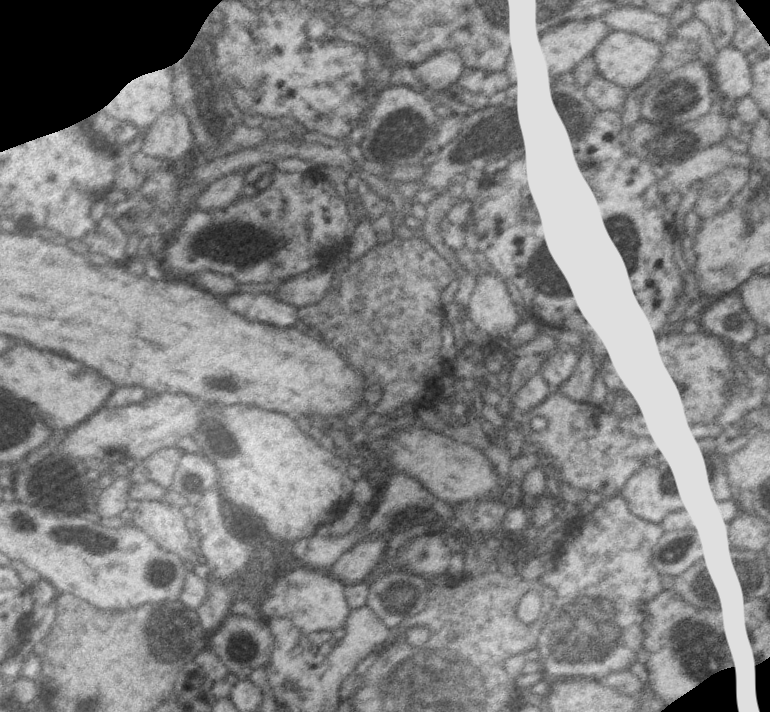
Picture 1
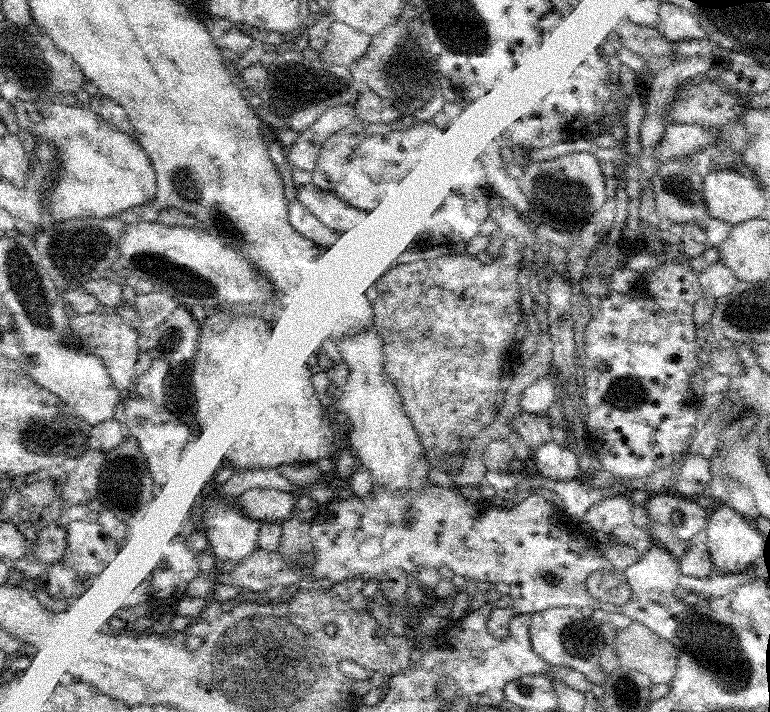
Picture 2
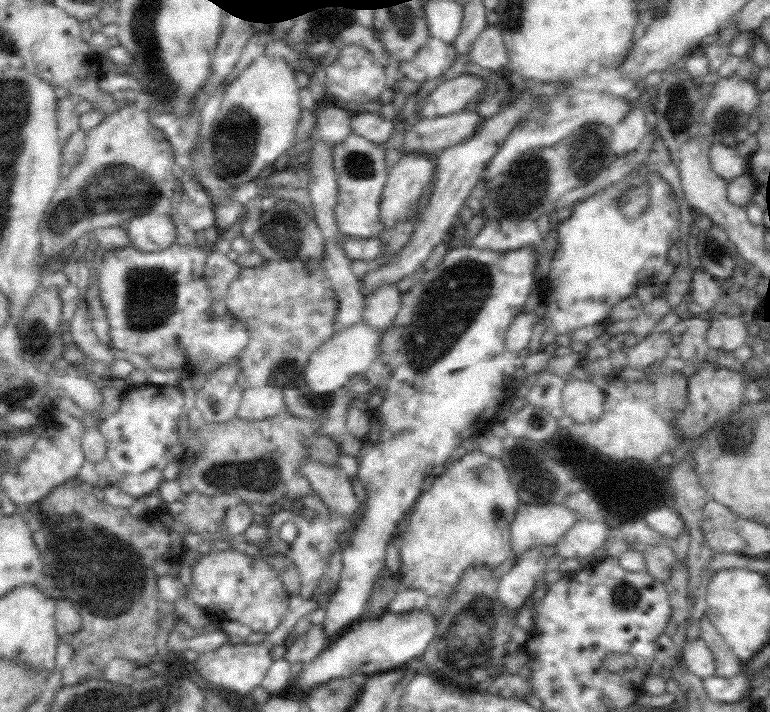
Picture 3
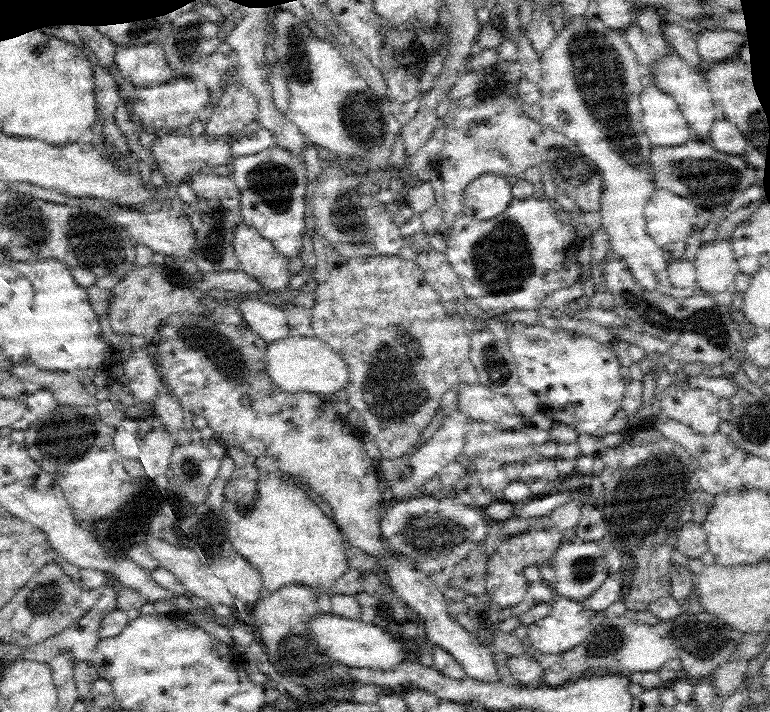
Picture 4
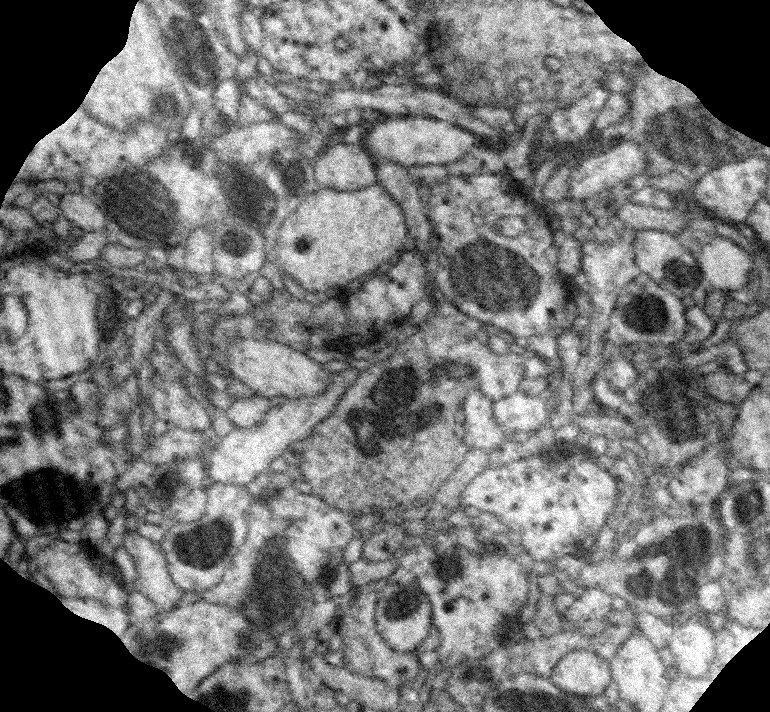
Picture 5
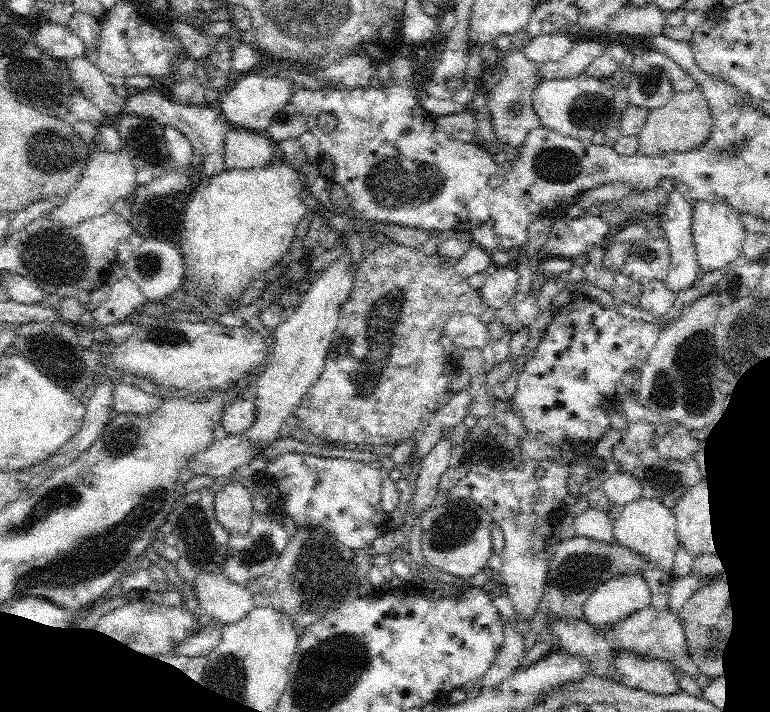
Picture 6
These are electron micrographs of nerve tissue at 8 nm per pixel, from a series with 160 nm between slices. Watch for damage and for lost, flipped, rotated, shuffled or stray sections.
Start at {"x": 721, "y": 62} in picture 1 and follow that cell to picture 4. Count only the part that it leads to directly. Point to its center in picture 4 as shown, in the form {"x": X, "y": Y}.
{"x": 766, "y": 296}

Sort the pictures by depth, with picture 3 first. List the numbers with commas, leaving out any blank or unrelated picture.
3, 4, 5, 6, 2, 1

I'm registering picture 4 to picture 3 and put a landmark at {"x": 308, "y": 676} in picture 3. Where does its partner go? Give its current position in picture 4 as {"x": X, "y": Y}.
{"x": 476, "y": 664}

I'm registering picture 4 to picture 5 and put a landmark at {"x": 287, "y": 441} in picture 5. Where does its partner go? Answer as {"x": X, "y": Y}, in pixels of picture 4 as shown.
{"x": 312, "y": 302}

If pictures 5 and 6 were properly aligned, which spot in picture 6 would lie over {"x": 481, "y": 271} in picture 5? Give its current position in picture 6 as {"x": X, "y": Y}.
{"x": 393, "y": 184}

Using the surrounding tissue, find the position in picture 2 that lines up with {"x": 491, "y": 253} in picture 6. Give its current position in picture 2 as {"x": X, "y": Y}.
{"x": 521, "y": 481}

